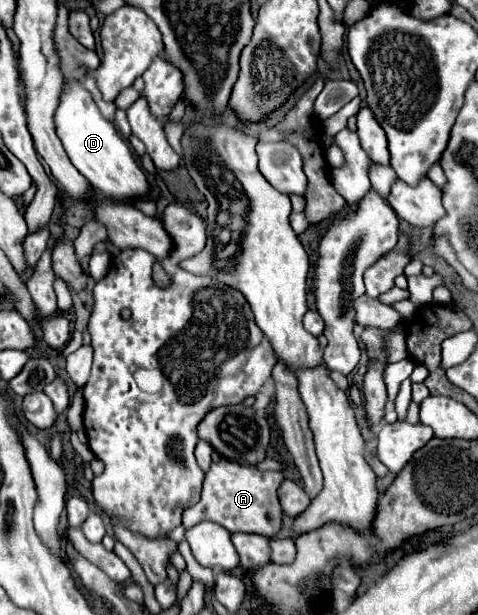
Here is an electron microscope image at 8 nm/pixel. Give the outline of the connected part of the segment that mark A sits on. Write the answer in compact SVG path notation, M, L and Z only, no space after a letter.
M221 459L213 463L205 473L199 503L187 507L181 515L181 523L187 529L201 521L213 521L225 527L229 533L257 533L271 537L281 529L281 505L277 501L277 485L281 485L281 471L259 471L257 467L237 465L235 461Z

